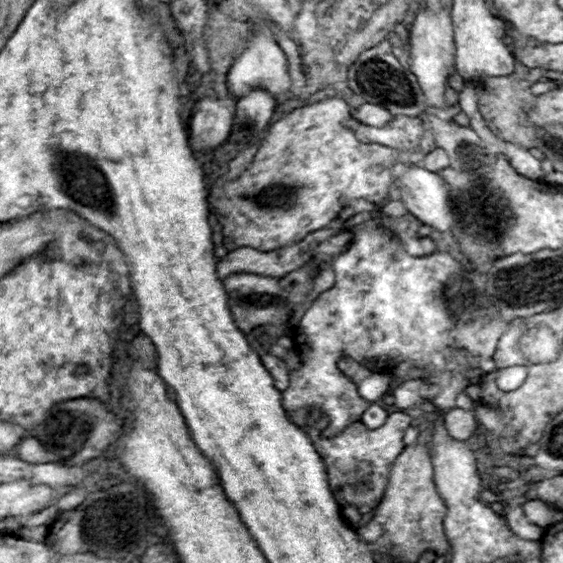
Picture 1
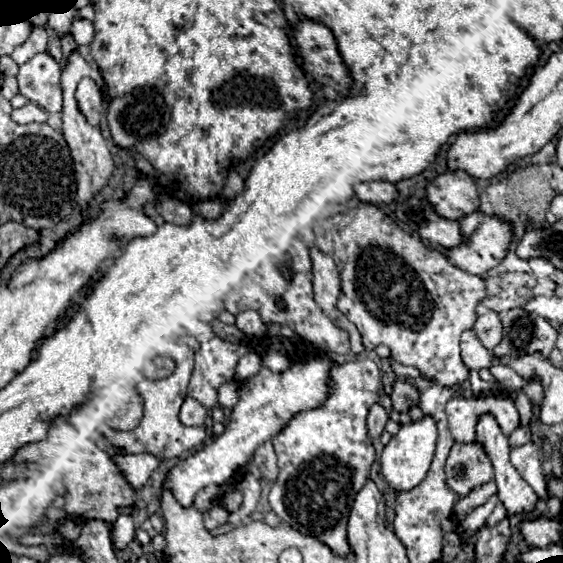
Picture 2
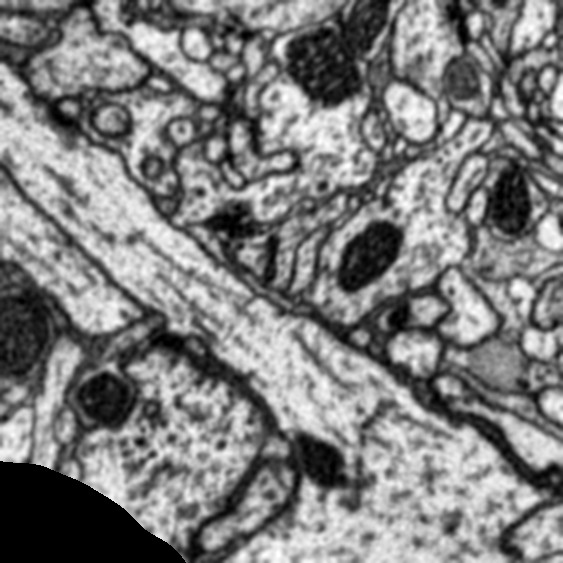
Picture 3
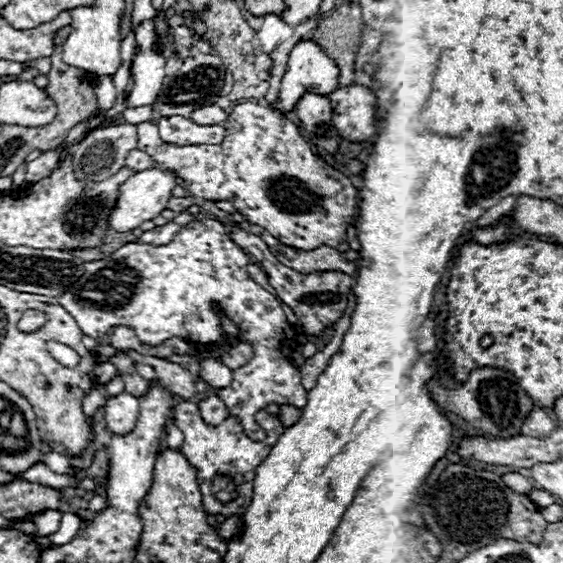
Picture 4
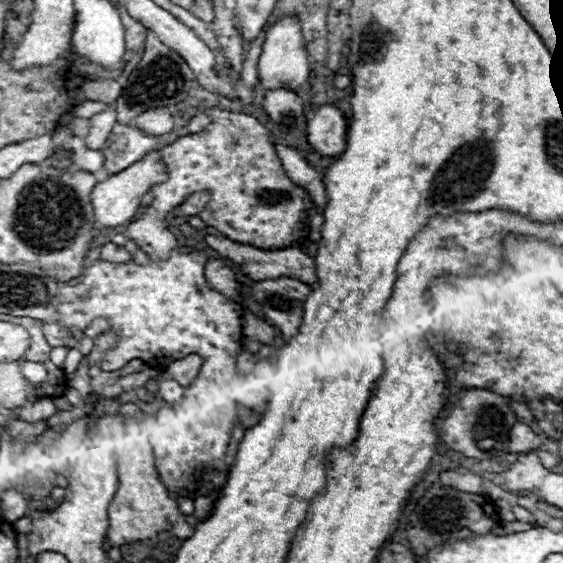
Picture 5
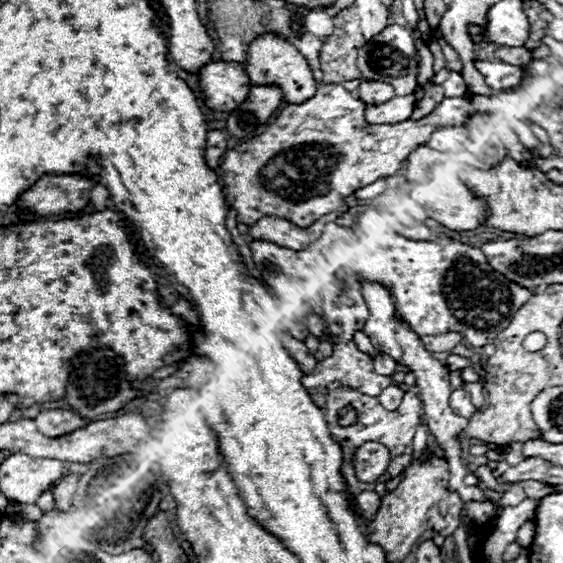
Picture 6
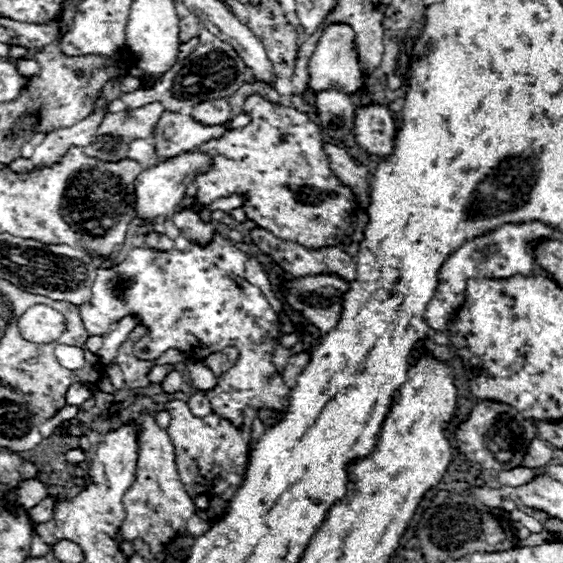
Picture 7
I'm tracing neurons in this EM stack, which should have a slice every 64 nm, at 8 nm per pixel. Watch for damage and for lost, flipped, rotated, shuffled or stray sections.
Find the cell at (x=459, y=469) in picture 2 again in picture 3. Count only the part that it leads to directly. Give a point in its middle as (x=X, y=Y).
(x=467, y=88)

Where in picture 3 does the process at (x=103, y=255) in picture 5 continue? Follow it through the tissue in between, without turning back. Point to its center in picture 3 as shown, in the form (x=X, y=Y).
(x=371, y=129)

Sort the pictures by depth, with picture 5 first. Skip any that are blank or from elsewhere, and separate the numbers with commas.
5, 7, 1, 4, 3, 6, 2

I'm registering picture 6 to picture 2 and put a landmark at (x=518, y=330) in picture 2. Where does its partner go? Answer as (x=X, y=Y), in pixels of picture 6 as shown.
(x=382, y=63)

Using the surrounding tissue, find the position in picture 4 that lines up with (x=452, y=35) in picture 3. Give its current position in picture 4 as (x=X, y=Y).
(x=48, y=188)

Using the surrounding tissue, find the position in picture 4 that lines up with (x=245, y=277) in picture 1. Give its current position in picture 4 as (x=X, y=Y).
(x=333, y=278)

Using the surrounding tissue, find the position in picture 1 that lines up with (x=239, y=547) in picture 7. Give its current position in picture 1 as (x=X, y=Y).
(x=326, y=548)

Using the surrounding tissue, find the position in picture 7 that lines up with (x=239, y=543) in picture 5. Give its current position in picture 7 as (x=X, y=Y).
(x=253, y=542)

